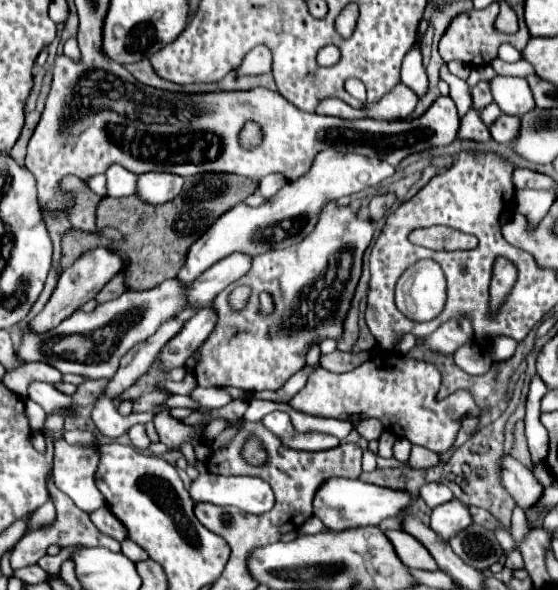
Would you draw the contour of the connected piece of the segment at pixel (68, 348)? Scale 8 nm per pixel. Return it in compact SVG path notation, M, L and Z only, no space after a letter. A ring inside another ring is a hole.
M228 255L220 263L214 263L208 271L196 277L192 283L182 283L178 277L160 283L148 291L126 291L114 301L106 301L98 305L94 311L84 313L76 311L68 319L64 319L58 327L44 335L22 335L22 347L18 349L18 359L28 361L44 361L52 363L62 373L76 373L86 379L102 379L112 377L120 359L144 339L152 337L158 327L188 307L210 305L216 295L228 287L232 281L240 279L250 267L248 255ZM76 341L76 343L72 343Z

